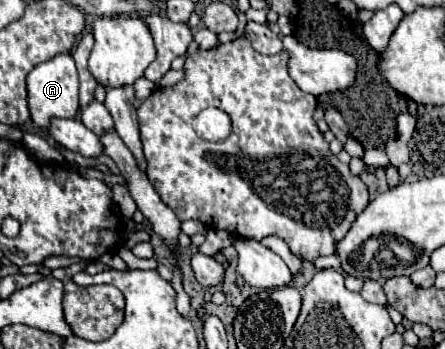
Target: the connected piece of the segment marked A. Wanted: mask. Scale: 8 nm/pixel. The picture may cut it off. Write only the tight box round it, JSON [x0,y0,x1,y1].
[28,55,78,129]

